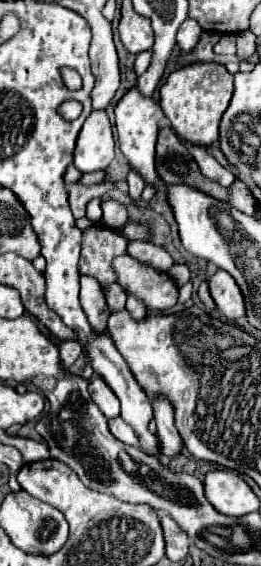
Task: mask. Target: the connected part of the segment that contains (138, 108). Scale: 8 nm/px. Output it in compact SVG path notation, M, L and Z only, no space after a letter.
M137 86L125 92L125 96L117 102L115 106L115 126L117 126L117 136L119 136L119 146L121 152L127 156L129 164L133 170L137 170L147 184L157 186L161 180L155 176L155 142L157 142L157 120L163 118L161 108L153 102L153 98L143 96Z

